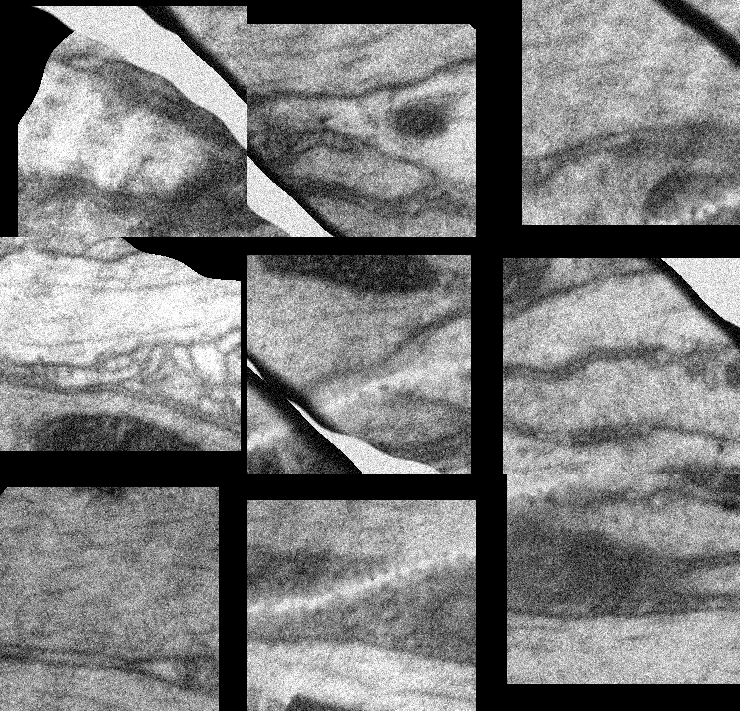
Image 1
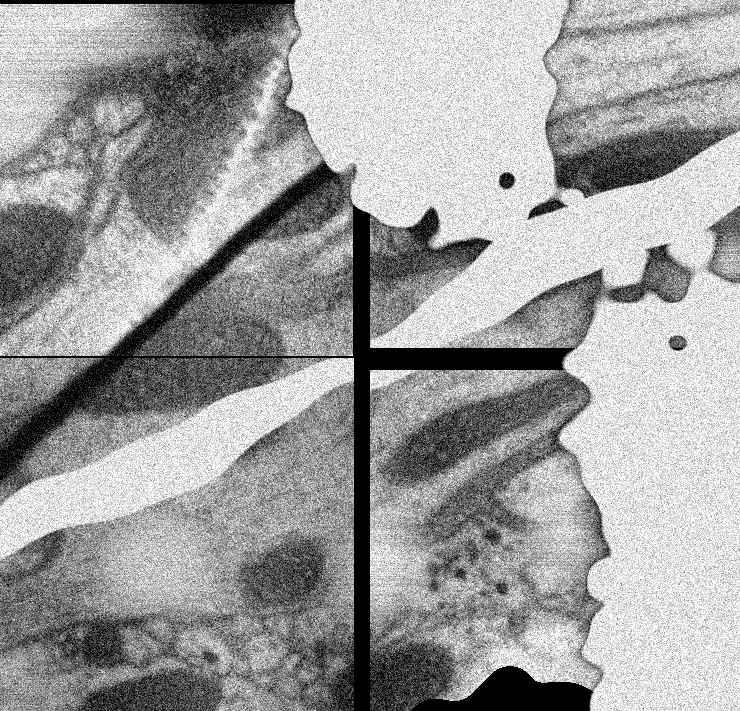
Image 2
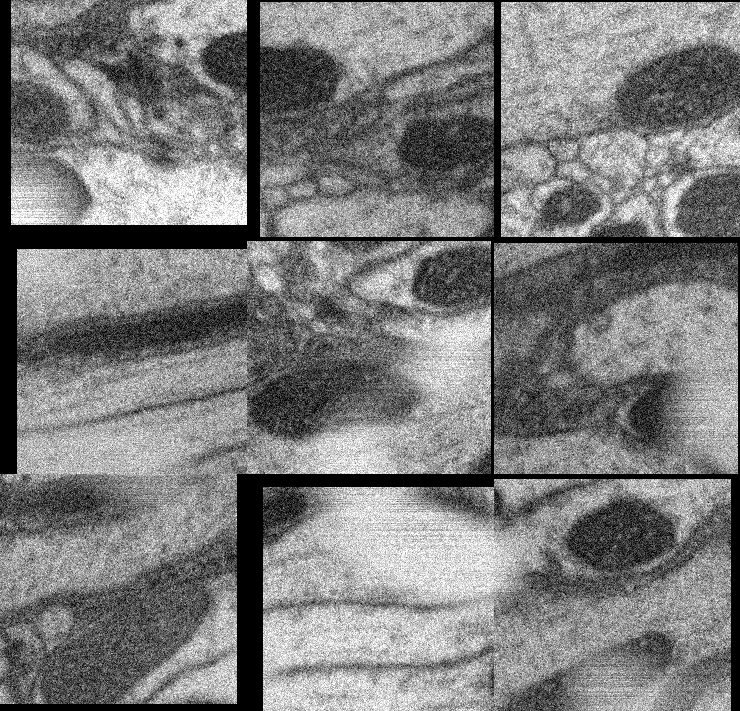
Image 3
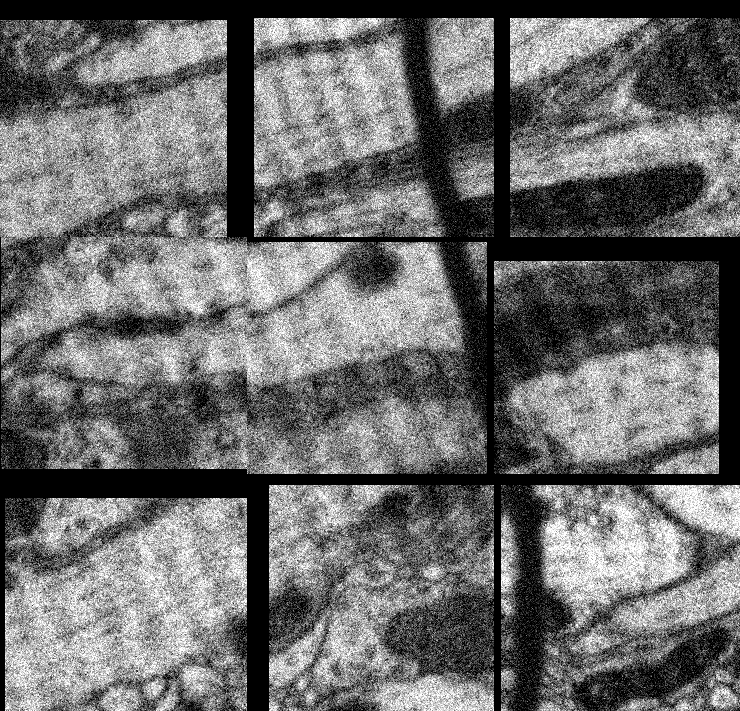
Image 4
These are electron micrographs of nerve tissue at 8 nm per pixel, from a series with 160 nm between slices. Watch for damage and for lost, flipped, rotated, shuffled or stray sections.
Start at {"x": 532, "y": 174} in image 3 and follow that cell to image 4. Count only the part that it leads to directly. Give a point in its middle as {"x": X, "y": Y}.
{"x": 122, "y": 700}

